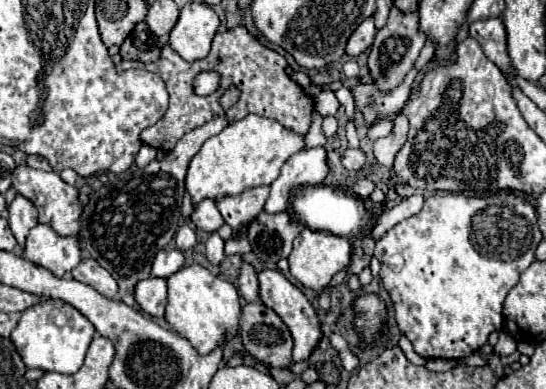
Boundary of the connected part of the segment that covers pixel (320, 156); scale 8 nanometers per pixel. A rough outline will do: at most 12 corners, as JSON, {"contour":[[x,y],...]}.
{"contour":[[323,146],[293,154],[271,184],[265,212],[285,212],[289,192],[329,174]]}

